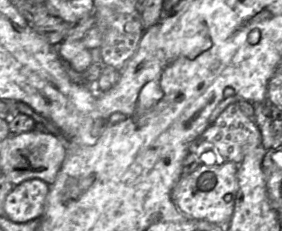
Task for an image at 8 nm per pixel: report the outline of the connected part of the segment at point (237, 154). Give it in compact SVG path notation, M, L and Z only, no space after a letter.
M230 104L199 136L189 145L188 151L194 154L199 164L209 166L220 165L225 162L240 164L245 156L254 148L262 146L261 132L252 118L247 117L237 104Z

